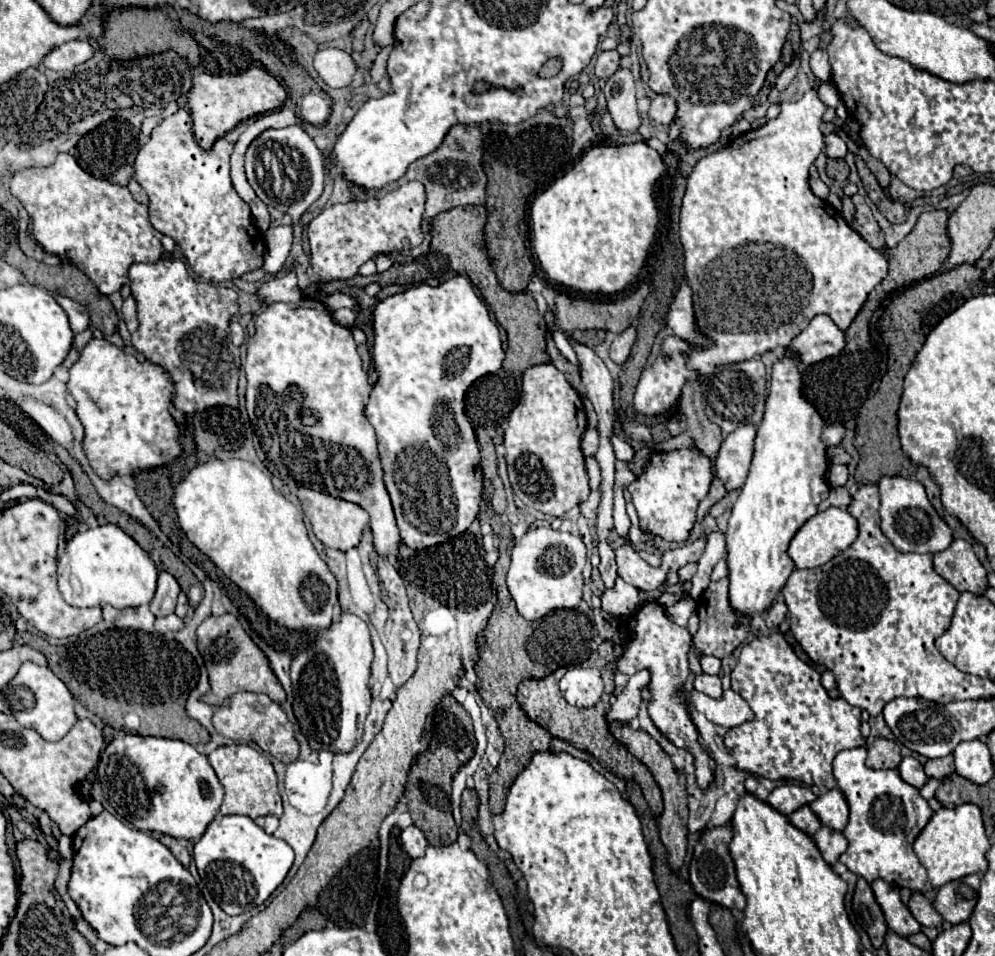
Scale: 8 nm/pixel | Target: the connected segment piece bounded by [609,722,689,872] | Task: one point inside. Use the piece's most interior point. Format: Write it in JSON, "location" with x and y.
{"location":[672,823]}

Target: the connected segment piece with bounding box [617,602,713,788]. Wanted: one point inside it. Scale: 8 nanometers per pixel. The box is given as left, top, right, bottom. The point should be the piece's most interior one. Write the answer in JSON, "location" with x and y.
{"location":[656,643]}

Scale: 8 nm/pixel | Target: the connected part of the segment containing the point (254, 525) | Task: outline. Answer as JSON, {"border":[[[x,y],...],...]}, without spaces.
{"border":[[[213,458],[211,462],[197,464],[189,476],[177,484],[173,504],[187,538],[203,554],[207,554],[227,578],[245,590],[269,620],[273,620],[277,626],[299,632],[317,632],[333,624],[333,612],[339,606],[337,578],[311,544],[303,522],[303,512],[281,492],[277,492],[271,478],[265,476],[253,462],[237,458],[223,462]]]}

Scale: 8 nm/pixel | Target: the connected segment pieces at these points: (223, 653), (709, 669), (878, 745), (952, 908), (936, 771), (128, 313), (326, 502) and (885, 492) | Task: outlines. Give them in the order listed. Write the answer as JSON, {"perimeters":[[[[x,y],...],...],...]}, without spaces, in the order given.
{"perimeters":[[[[233,614],[209,616],[207,620],[203,620],[197,628],[197,650],[205,660],[211,686],[211,690],[201,698],[203,702],[211,706],[227,704],[227,696],[235,692],[261,692],[279,704],[285,700],[283,686],[271,672],[265,654],[253,644],[253,640],[247,636]]],[[[701,654],[699,662],[701,662],[703,672],[707,672],[707,674],[719,674],[719,670],[721,670],[721,660],[715,658],[715,656],[705,656],[705,654]]],[[[877,738],[873,744],[867,746],[867,768],[881,768],[881,770],[895,770],[901,762],[901,752],[899,746],[887,738]]],[[[971,874],[959,880],[951,880],[939,888],[933,904],[945,922],[963,924],[971,918],[979,898],[979,880],[979,874]]],[[[943,756],[943,758],[933,758],[933,760],[927,760],[925,762],[925,772],[927,776],[931,778],[947,778],[949,774],[955,772],[955,766],[953,766],[953,756]]],[[[129,296],[125,302],[123,302],[123,320],[129,328],[129,332],[135,332],[139,322],[137,322],[137,310],[135,310],[135,300]]],[[[299,488],[297,490],[297,498],[299,498],[301,506],[303,506],[305,516],[311,522],[313,534],[325,546],[337,548],[337,550],[343,550],[345,552],[345,550],[349,550],[349,548],[353,548],[353,546],[359,544],[361,532],[369,524],[369,516],[367,516],[367,512],[363,508],[359,508],[357,504],[351,504],[347,500],[339,500],[339,498],[333,498],[333,496],[327,496],[327,494],[309,490],[309,488]]],[[[885,476],[879,480],[879,516],[881,516],[881,532],[885,538],[899,550],[899,552],[941,552],[953,542],[951,528],[939,518],[931,502],[927,500],[925,488],[915,478],[901,478],[901,476]]]]}

